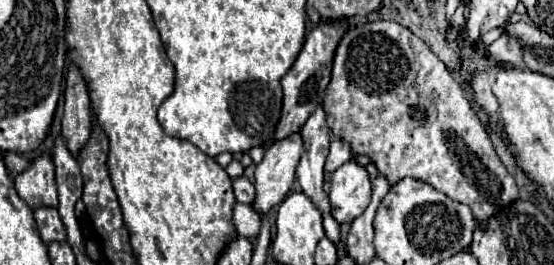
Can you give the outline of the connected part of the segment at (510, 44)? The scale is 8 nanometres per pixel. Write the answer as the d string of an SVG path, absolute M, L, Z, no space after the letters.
M503 35L495 43L487 47L487 57L495 59L499 65L509 65L509 67L523 67L523 51L521 41L517 37Z

